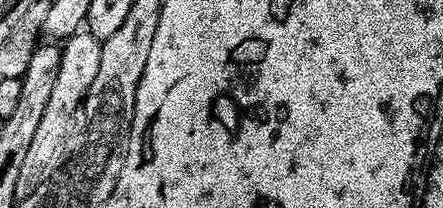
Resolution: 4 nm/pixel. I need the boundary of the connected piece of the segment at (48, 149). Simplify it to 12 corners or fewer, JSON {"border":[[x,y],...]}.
{"border":[[100,41],[62,42],[57,83],[29,143],[17,189],[33,192],[61,164],[97,66]]}

